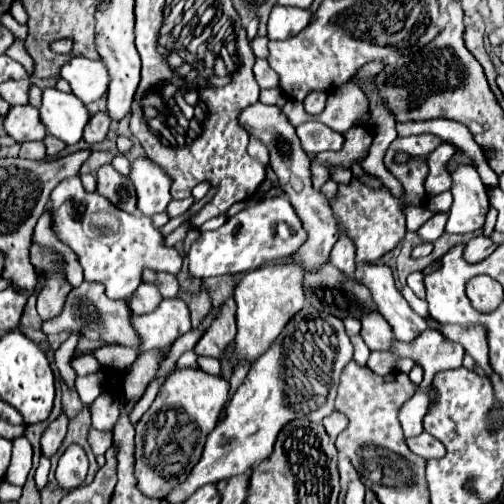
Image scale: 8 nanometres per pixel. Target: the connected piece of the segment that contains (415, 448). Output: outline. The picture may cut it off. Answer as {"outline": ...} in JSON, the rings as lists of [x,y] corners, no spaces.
{"outline":[[[422,432],[420,436],[416,436],[416,438],[410,438],[410,440],[406,440],[408,442],[408,448],[414,452],[414,454],[418,454],[418,456],[422,456],[422,458],[442,458],[444,454],[446,454],[446,448],[444,448],[444,444],[438,440],[438,438],[434,438],[432,434],[428,434],[428,432]]]}

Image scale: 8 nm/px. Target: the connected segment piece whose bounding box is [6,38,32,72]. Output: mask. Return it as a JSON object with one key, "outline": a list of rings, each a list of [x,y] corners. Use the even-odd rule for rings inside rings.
{"outline":[[[16,38],[16,42],[6,50],[6,54],[8,54],[10,58],[14,58],[16,62],[20,62],[20,64],[26,68],[26,72],[32,72],[32,58],[26,54],[22,40]]]}

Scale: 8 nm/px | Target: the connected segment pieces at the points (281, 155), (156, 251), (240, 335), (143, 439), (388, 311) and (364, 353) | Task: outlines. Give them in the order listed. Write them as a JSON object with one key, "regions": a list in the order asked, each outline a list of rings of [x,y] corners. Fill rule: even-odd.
{"regions":[[[[252,104],[248,108],[244,108],[238,116],[240,126],[246,128],[246,132],[250,136],[256,136],[270,152],[270,166],[274,168],[276,176],[278,176],[278,186],[288,194],[290,204],[294,206],[298,218],[302,220],[304,230],[308,232],[308,238],[304,242],[304,246],[300,246],[300,250],[296,252],[296,258],[300,258],[300,264],[308,270],[314,270],[318,266],[322,266],[332,250],[332,246],[338,240],[338,228],[336,228],[336,218],[332,214],[330,202],[324,198],[322,192],[312,190],[312,182],[310,182],[310,158],[308,154],[304,154],[300,140],[296,138],[296,130],[292,128],[292,124],[288,122],[288,118],[284,118],[282,110],[276,106],[266,106],[266,104]]],[[[80,178],[62,180],[50,194],[50,210],[52,210],[52,230],[56,236],[68,244],[84,270],[86,282],[100,282],[112,300],[130,298],[134,290],[140,286],[142,272],[146,268],[156,272],[178,274],[182,266],[182,256],[176,248],[162,246],[162,234],[154,228],[148,216],[134,216],[124,210],[112,206],[98,192],[86,192]],[[100,216],[106,216],[106,228],[102,222],[96,222]]],[[[298,262],[286,266],[266,266],[246,274],[242,282],[234,290],[234,300],[238,304],[236,310],[236,324],[238,332],[234,336],[230,364],[236,368],[240,362],[248,360],[248,364],[256,362],[260,354],[264,354],[274,338],[284,330],[288,320],[306,304],[304,290],[302,290],[302,268]]],[[[180,368],[164,380],[152,406],[134,424],[134,476],[138,490],[144,496],[164,500],[172,488],[188,478],[202,456],[206,436],[216,426],[218,414],[228,396],[228,388],[228,380],[206,374],[200,368]]],[[[366,262],[360,264],[360,268],[362,268],[360,282],[370,290],[378,306],[378,312],[392,326],[396,340],[402,342],[414,340],[426,328],[426,322],[416,312],[412,312],[404,296],[398,292],[390,266],[382,262]]],[[[356,334],[356,336],[352,336],[350,338],[352,340],[352,346],[354,346],[354,360],[358,362],[358,364],[366,364],[366,360],[368,360],[368,354],[370,354],[370,348],[364,344],[364,340]]]]}

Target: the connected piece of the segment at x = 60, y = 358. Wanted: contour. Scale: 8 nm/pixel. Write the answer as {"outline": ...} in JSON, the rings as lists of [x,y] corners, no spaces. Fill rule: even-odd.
{"outline":[[[70,334],[68,340],[62,342],[62,346],[54,352],[56,366],[58,366],[60,374],[62,374],[62,378],[68,382],[68,386],[74,386],[74,378],[76,378],[76,374],[74,374],[74,370],[72,370],[72,366],[70,366],[70,358],[72,358],[72,352],[74,352],[78,340],[80,340],[78,334]]]}

